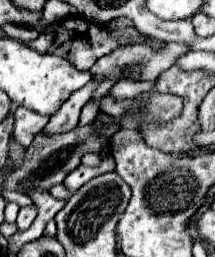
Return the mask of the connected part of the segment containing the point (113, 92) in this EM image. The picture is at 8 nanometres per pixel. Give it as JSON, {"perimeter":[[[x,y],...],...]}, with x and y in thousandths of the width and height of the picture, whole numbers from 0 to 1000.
{"perimeter":[[[716,307],[716,315],[614,315],[614,323],[605,323],[605,315],[549,315],[549,323],[502,354],[502,370],[493,370],[493,377],[530,385],[530,393],[623,385],[633,370],[698,354],[726,323],[735,323],[726,307]]]}

